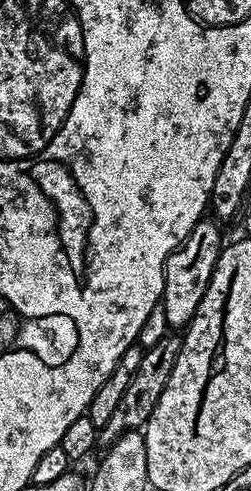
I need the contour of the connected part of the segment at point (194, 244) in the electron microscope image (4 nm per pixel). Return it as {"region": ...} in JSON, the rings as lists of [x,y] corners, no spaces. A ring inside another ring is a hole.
{"region":[[[210,218],[200,219],[187,235],[186,241],[166,259],[161,306],[165,309],[168,328],[186,328],[197,313],[197,305],[201,305],[201,297],[205,297],[205,290],[212,279],[213,269],[219,260],[219,252],[223,248],[223,240],[221,241],[221,233],[217,226],[219,225]]]}

